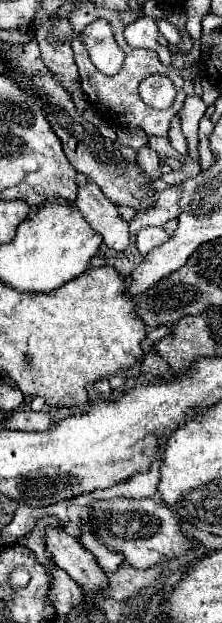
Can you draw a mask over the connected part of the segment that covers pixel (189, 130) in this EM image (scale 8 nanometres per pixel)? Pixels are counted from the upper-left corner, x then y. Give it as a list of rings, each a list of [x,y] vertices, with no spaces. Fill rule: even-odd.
[[[190,95],[190,97],[186,97],[184,107],[178,113],[184,137],[188,139],[188,151],[192,157],[198,157],[198,151],[196,151],[196,147],[198,147],[198,123],[204,117],[204,111],[206,111],[206,103],[202,101],[202,97]]]

